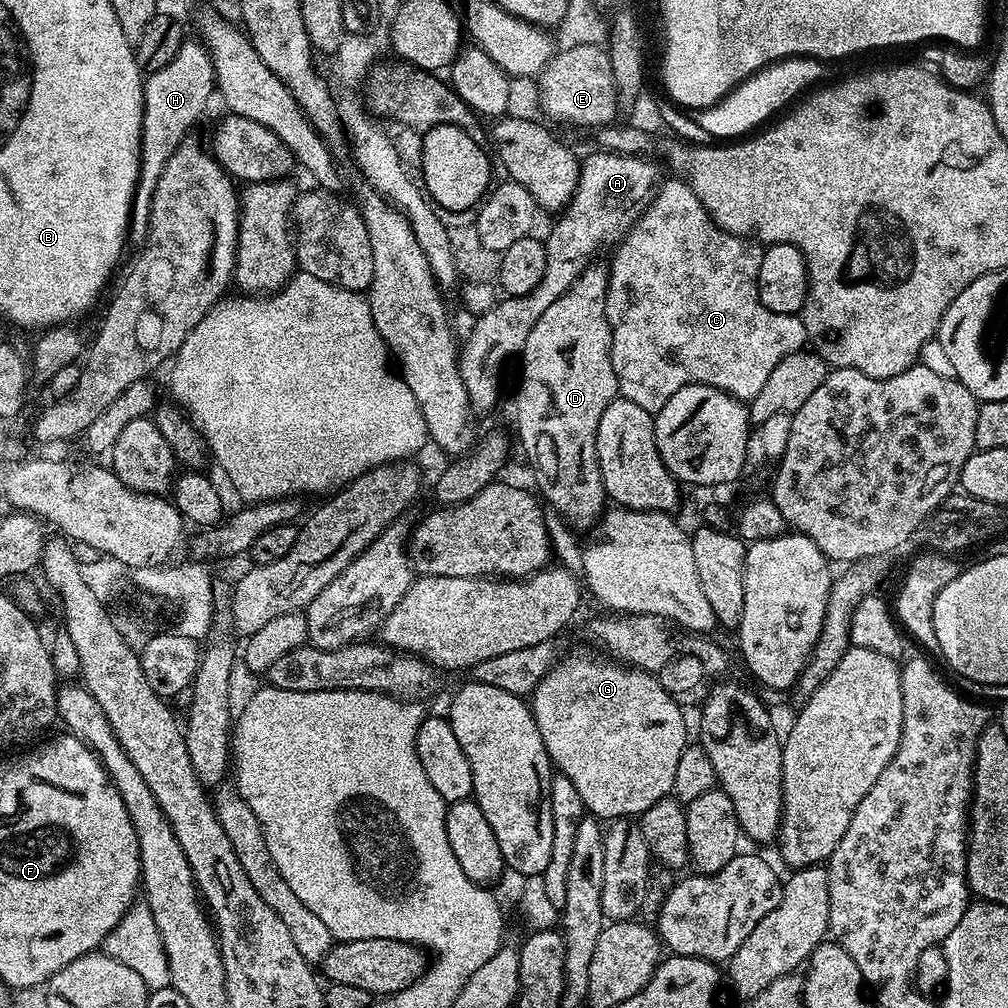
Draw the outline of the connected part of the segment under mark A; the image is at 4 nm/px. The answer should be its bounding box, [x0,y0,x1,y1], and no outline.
[458,150,662,413]

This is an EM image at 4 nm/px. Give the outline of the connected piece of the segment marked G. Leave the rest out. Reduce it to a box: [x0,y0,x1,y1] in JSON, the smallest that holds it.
[530,652,690,822]

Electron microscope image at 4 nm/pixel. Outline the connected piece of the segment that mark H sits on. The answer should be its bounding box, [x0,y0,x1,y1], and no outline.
[130,38,216,238]

